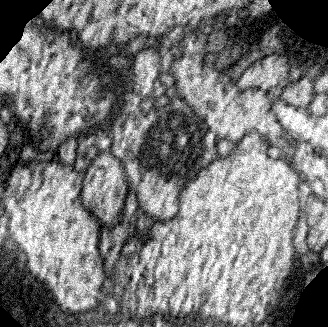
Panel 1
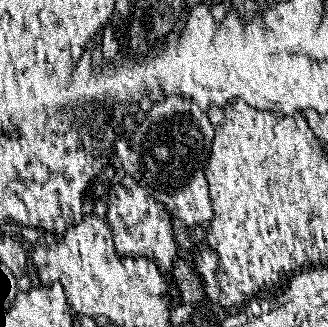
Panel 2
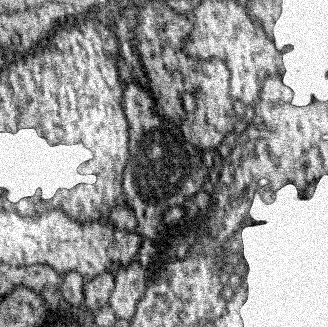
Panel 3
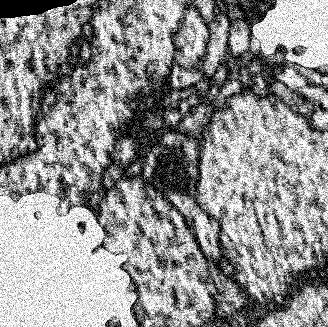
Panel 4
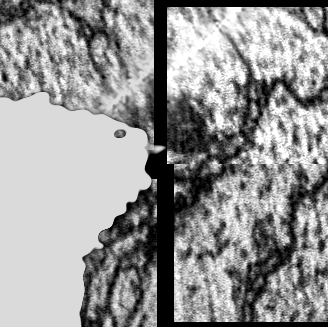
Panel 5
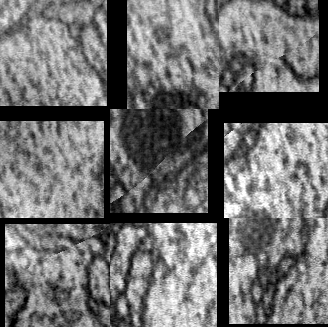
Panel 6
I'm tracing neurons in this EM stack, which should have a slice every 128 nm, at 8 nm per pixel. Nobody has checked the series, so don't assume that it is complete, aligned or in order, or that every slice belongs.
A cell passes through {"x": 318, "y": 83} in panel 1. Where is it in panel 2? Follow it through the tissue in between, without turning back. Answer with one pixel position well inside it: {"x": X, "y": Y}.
{"x": 297, "y": 19}

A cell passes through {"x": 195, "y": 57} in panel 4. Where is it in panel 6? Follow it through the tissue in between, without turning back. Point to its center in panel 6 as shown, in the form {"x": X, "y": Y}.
{"x": 141, "y": 266}

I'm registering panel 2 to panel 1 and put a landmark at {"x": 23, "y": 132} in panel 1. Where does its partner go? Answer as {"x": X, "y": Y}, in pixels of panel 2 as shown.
{"x": 35, "y": 210}

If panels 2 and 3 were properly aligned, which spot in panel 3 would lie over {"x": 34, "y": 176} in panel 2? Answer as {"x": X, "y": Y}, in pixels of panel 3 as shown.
{"x": 301, "y": 149}

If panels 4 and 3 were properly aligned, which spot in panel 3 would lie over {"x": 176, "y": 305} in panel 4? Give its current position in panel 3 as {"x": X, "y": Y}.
{"x": 165, "y": 22}

